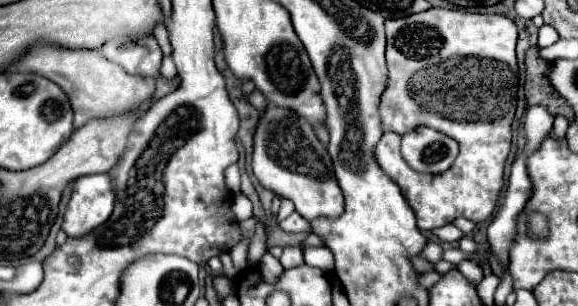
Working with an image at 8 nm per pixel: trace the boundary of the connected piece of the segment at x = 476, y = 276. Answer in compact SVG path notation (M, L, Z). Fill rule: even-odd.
M464 259L464 261L460 261L460 263L456 265L456 269L458 269L462 275L466 275L474 285L478 285L478 283L482 281L482 277L484 277L480 265L474 263L472 259Z

